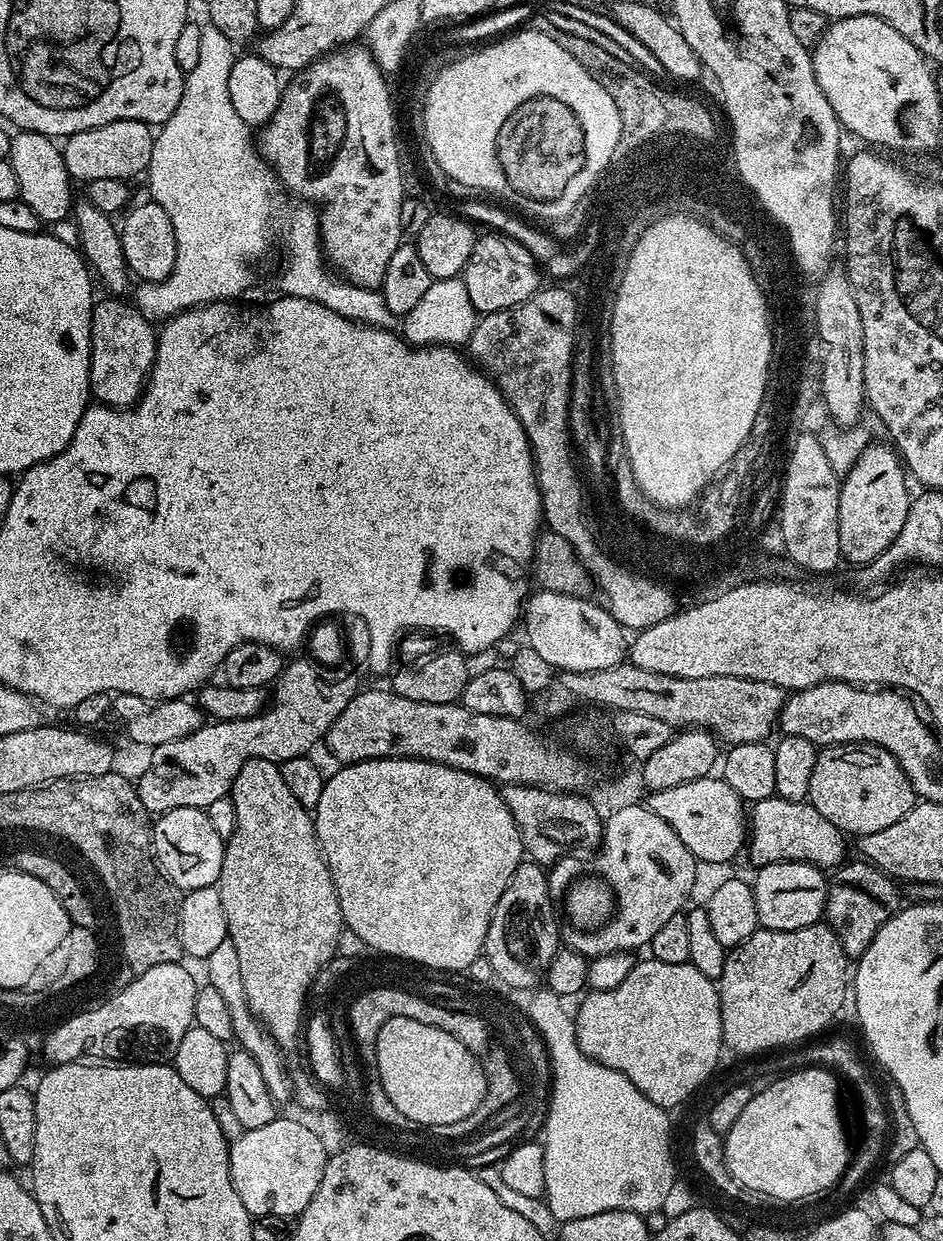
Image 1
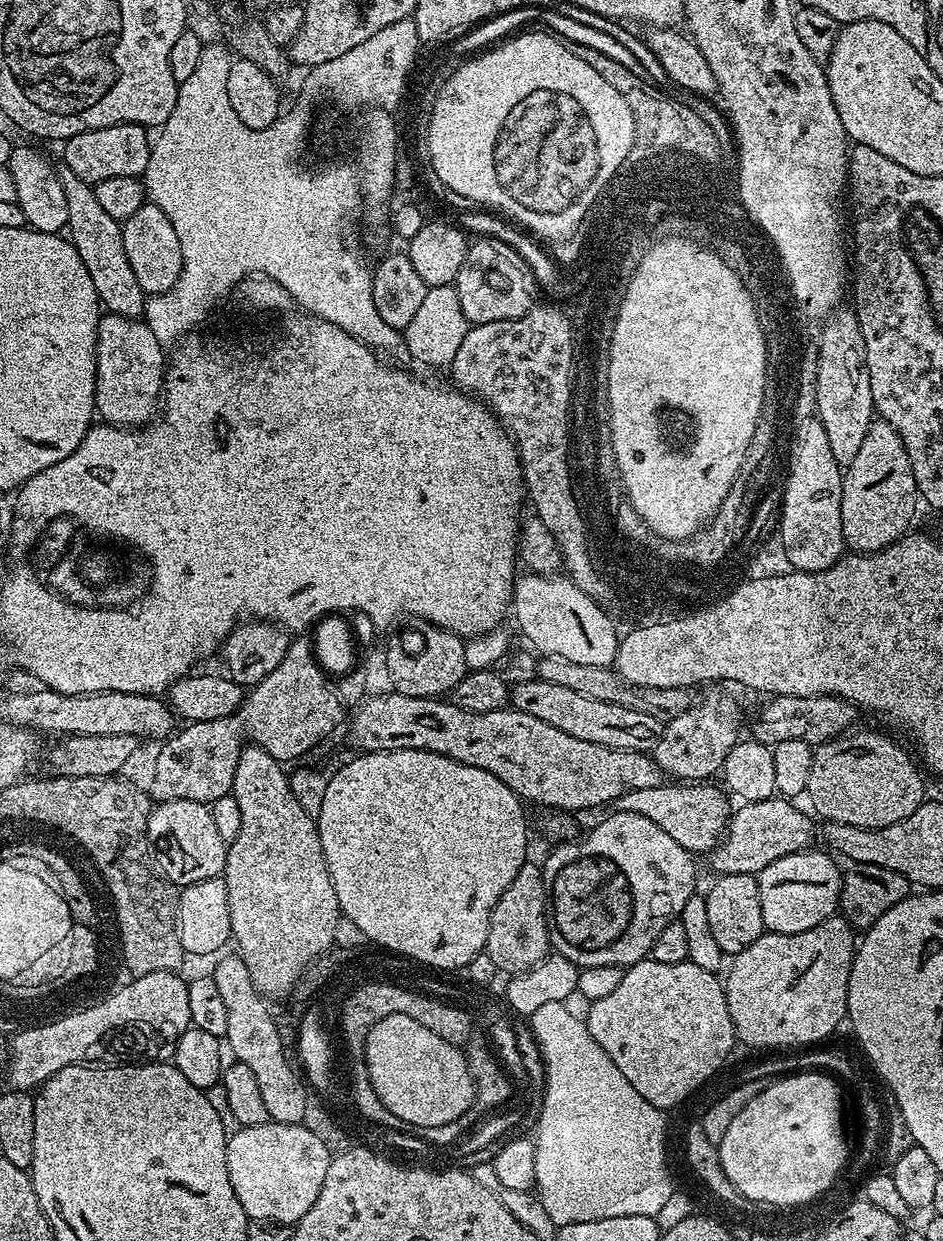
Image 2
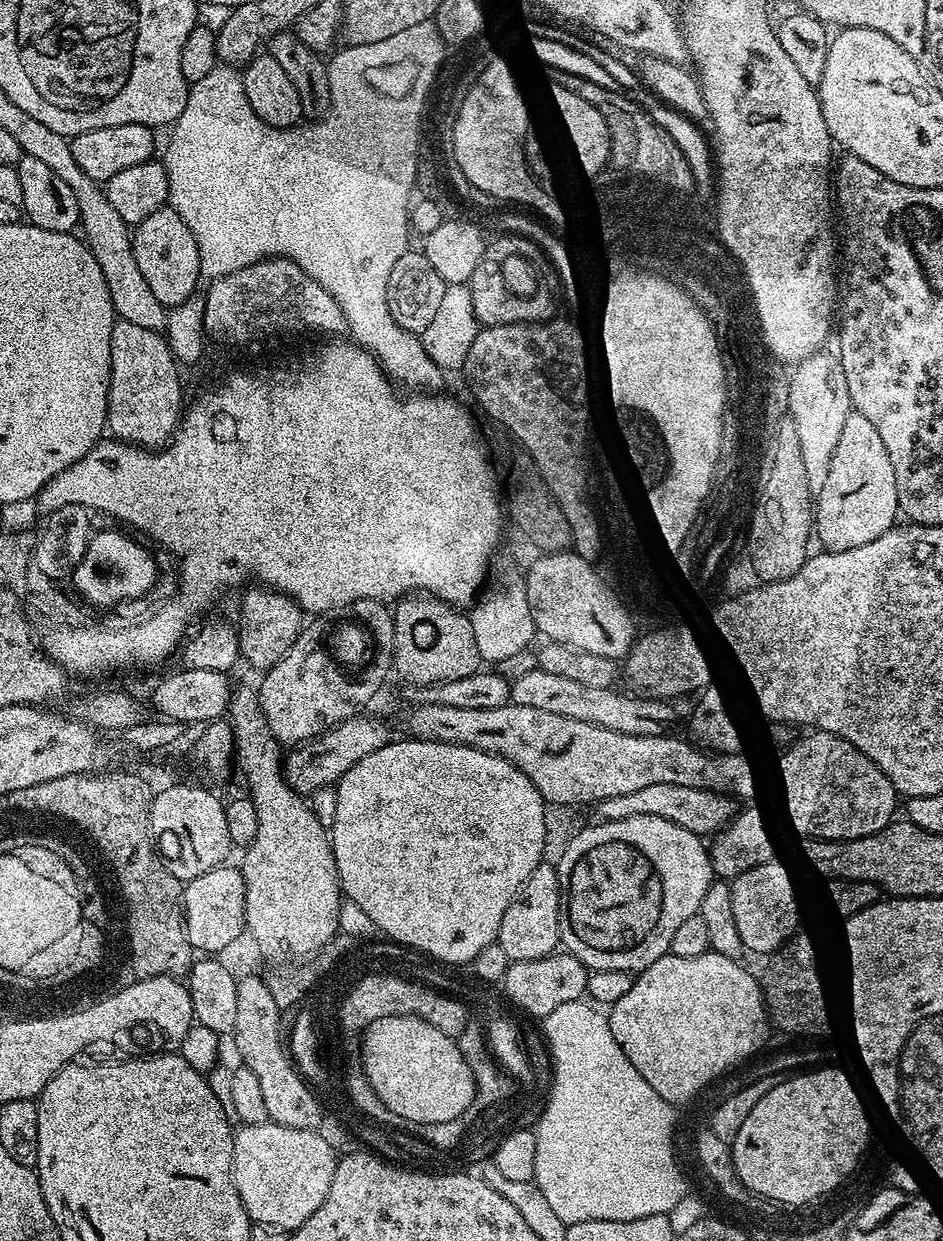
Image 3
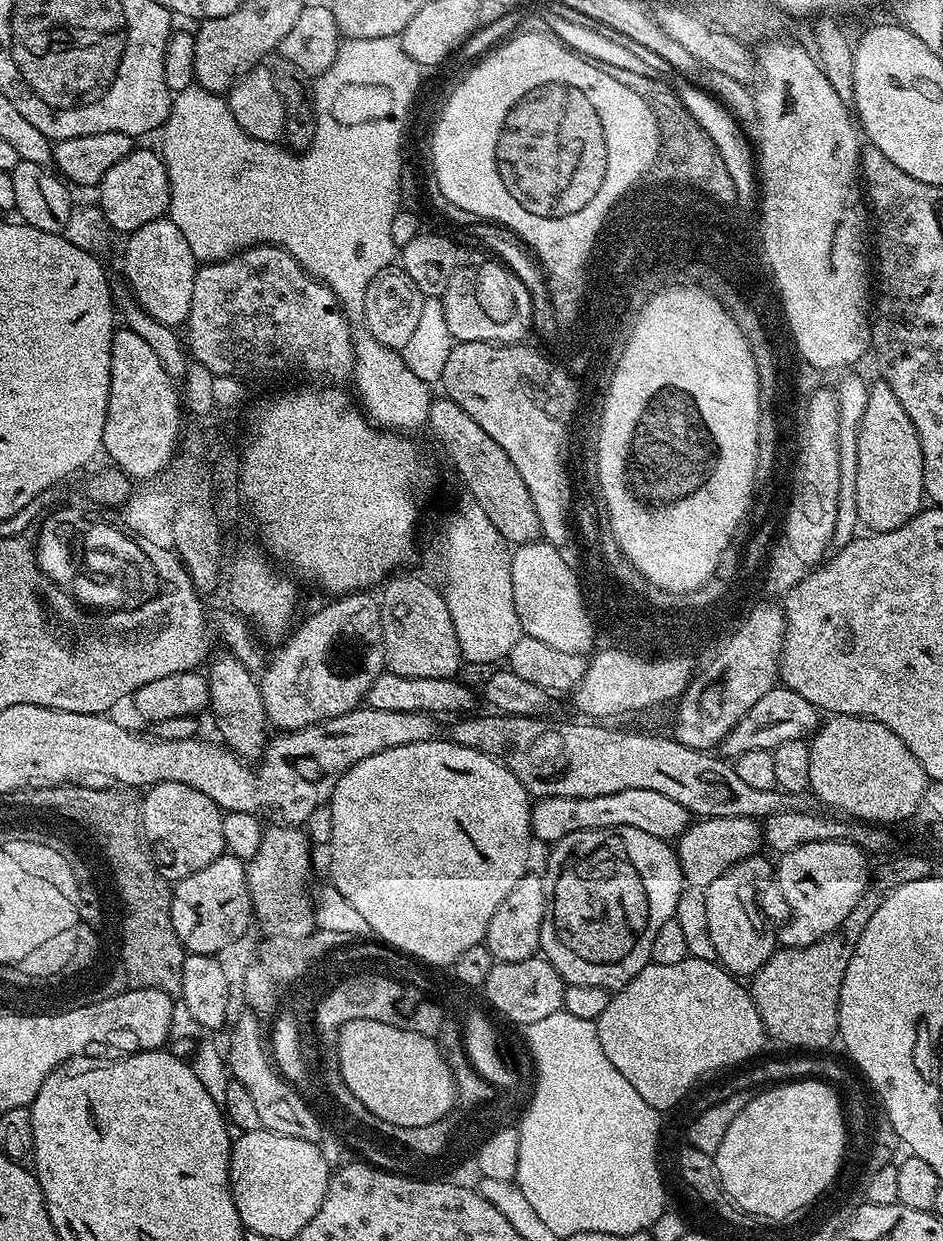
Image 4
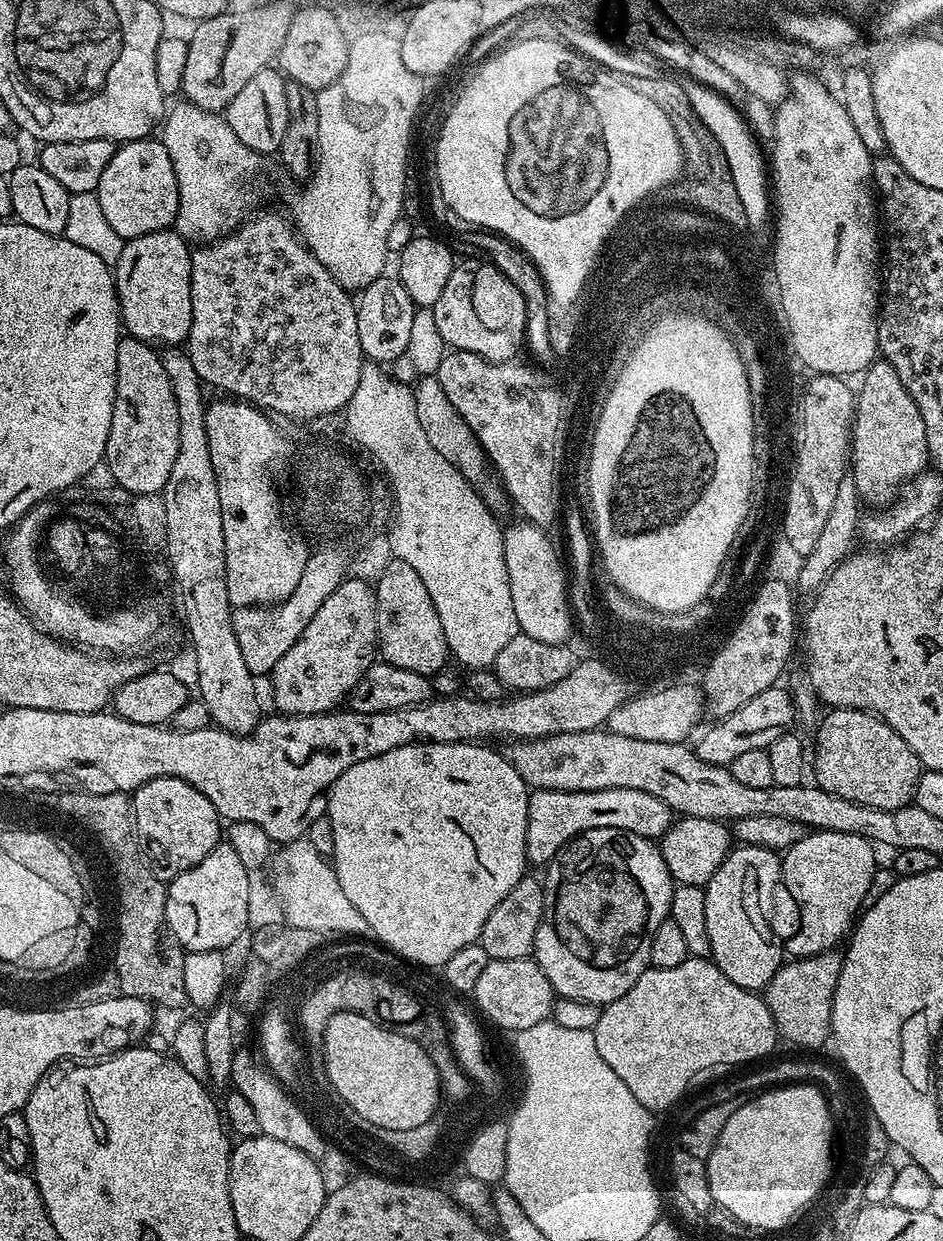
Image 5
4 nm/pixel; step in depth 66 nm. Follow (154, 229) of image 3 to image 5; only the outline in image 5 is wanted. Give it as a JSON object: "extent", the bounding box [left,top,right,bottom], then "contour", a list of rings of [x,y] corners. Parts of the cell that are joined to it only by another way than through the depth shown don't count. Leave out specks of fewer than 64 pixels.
{"extent":[114,230,192,346],"contour":[[[175,230],[142,234],[125,243],[121,257],[114,265],[114,279],[116,296],[120,300],[120,319],[127,335],[134,336],[137,340],[147,340],[153,346],[180,346],[187,341],[192,321],[191,265],[192,254],[189,241]]]}

